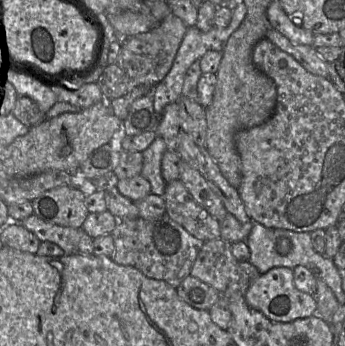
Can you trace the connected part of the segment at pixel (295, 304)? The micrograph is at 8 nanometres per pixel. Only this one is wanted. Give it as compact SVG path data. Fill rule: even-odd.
M275 267L261 274L246 290L245 301L253 309L276 322L291 322L316 314L315 295L298 290L293 282L293 270L288 267Z

